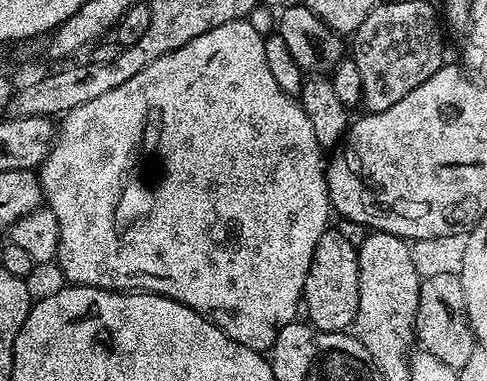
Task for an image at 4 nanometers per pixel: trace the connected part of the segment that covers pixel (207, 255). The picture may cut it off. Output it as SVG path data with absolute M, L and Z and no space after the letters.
M246 19L222 23L222 27L214 27L198 35L198 39L190 39L190 43L154 59L154 63L142 67L134 79L126 79L122 87L114 87L114 91L106 91L106 95L98 95L98 99L90 99L90 103L82 103L59 118L52 150L38 166L38 176L47 208L52 209L58 219L60 242L55 264L60 265L60 273L67 284L169 297L217 325L230 339L242 343L242 347L257 351L271 350L274 339L278 339L278 331L297 320L314 247L318 247L318 239L322 239L330 225L328 174L306 111L297 98L282 91L273 78L263 45L264 37L254 31Z

